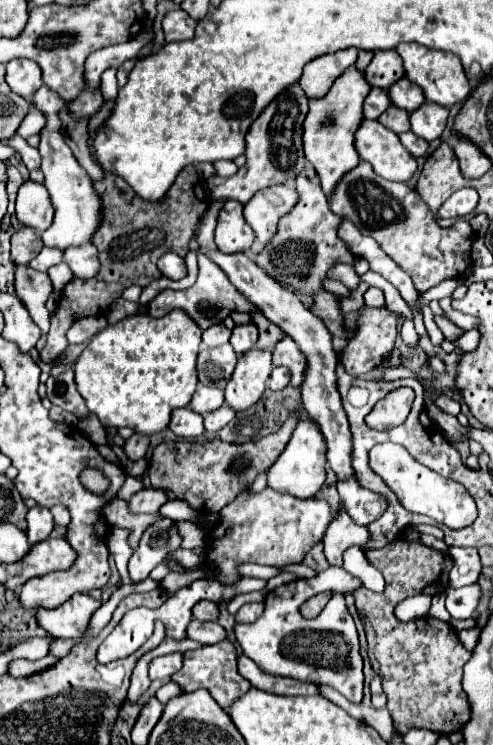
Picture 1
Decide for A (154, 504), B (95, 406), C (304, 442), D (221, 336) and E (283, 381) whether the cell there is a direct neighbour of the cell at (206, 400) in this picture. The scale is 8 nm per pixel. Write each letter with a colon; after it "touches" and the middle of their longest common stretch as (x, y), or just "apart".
A: apart
B: touches (193, 394)
C: apart
D: apart
E: apart

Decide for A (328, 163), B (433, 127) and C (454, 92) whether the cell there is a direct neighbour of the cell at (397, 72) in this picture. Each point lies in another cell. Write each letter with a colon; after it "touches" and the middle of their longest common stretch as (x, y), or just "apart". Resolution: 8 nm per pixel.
A: touches (367, 80)
B: apart
C: touches (401, 60)

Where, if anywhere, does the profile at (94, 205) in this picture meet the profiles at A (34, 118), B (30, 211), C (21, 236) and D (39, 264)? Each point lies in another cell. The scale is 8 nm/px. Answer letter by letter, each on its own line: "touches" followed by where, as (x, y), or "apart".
A: touches (44, 115)
B: touches (52, 207)
C: touches (41, 239)
D: touches (53, 248)

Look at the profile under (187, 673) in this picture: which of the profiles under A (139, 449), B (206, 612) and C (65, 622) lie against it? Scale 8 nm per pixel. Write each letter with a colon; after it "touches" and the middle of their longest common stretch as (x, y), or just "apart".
A: apart
B: apart
C: apart

